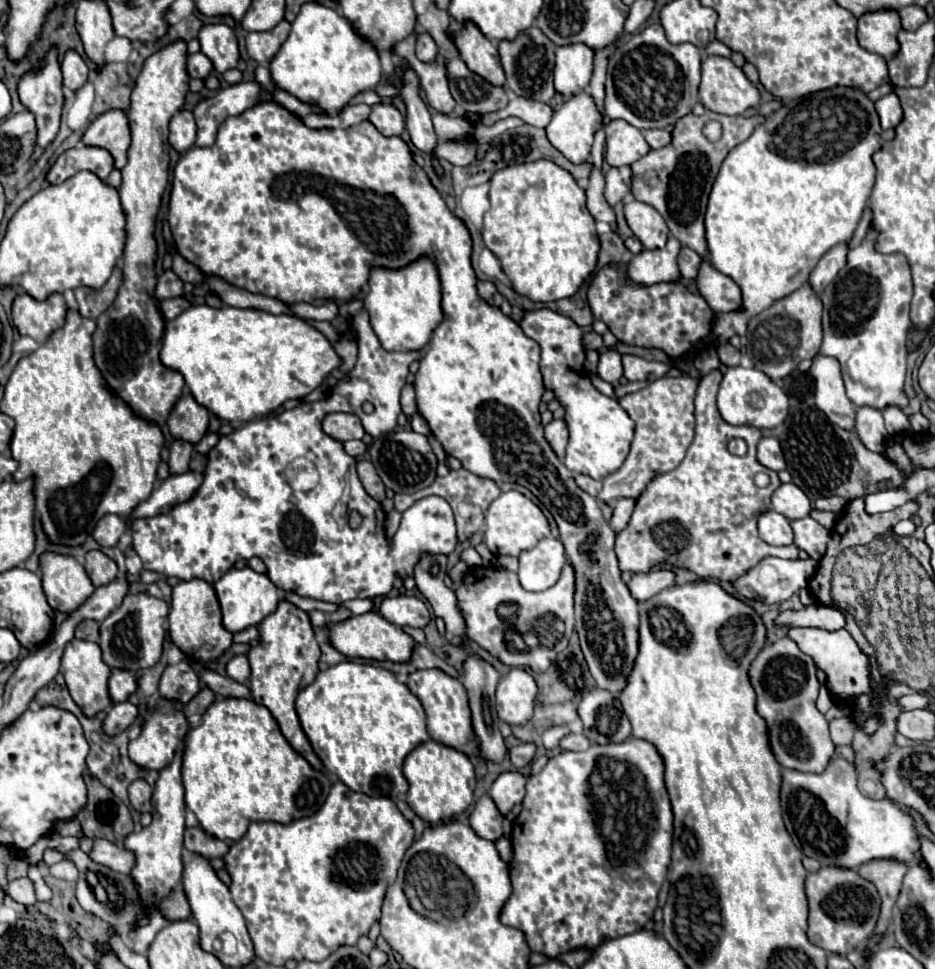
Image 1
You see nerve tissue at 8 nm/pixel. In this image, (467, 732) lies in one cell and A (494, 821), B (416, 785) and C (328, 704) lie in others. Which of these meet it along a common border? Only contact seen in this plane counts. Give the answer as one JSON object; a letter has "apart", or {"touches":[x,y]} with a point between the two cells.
{"A":"apart","B":{"touches":[450,747]},"C":{"touches":[421,705]}}

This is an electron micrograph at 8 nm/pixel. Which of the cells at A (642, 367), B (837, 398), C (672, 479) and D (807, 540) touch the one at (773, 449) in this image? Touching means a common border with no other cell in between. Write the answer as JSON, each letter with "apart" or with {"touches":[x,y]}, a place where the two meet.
{"A":"apart","B":"apart","C":{"touches":[759,461]},"D":"apart"}

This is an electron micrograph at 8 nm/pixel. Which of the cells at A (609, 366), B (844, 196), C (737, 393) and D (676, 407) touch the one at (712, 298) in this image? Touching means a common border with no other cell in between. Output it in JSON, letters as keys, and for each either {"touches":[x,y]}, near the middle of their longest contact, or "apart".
{"A":"apart","B":{"touches":[730,278]},"C":"apart","D":"apart"}

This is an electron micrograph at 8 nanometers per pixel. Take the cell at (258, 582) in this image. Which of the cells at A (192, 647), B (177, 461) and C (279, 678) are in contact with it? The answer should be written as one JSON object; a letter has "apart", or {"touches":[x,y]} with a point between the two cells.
{"A":{"touches":[221,610]},"B":"apart","C":{"touches":[271,612]}}

